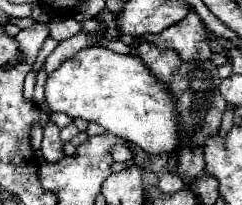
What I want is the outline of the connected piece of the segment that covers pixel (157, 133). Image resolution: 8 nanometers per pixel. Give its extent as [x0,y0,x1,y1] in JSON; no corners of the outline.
[45,45,179,153]

